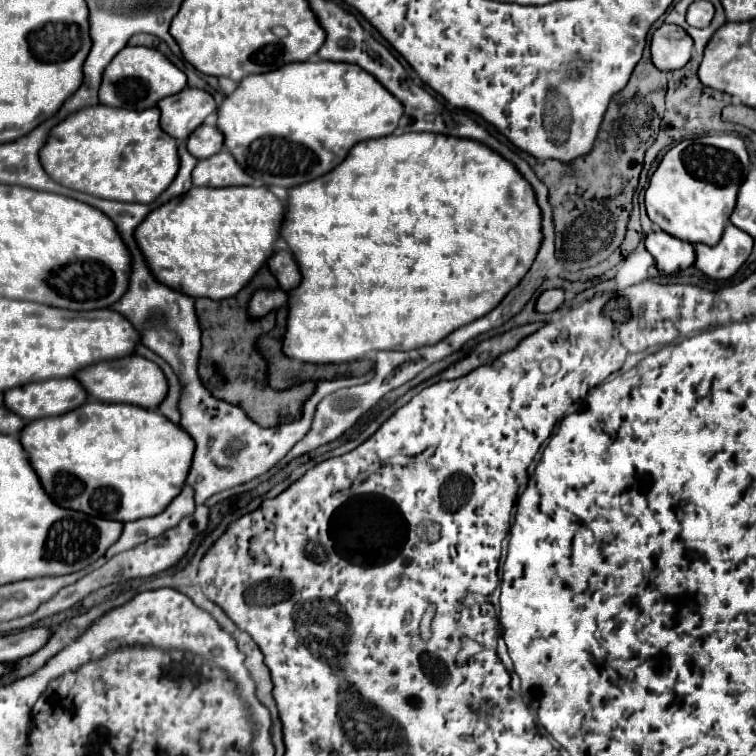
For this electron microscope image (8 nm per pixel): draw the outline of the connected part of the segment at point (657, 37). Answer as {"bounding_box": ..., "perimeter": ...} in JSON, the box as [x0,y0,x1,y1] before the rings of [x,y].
{"bounding_box":[651,23,693,71],"perimeter":[[[663,23],[651,37],[651,59],[661,71],[675,71],[685,67],[691,59],[693,41],[679,25]]]}

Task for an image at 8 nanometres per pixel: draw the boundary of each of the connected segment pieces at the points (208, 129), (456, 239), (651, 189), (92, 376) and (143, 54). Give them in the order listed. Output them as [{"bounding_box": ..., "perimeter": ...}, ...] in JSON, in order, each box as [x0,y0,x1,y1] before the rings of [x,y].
[{"bounding_box":[187,125,225,159],"perimeter":[[[201,125],[197,127],[189,139],[187,139],[187,149],[193,153],[193,157],[197,159],[205,159],[211,157],[213,153],[221,151],[225,145],[225,139],[221,135],[221,131],[217,127],[211,125]]]},{"bounding_box":[281,133,541,363],"perimeter":[[[405,133],[361,141],[349,151],[349,157],[337,165],[337,169],[305,185],[297,185],[297,189],[289,189],[287,215],[281,235],[291,247],[303,273],[301,285],[289,291],[289,319],[283,339],[285,355],[305,363],[347,363],[363,359],[369,351],[411,351],[417,347],[435,345],[453,333],[453,329],[459,329],[461,325],[489,313],[493,305],[501,303],[501,297],[505,297],[509,289],[517,287],[517,281],[521,281],[521,277],[529,271],[529,265],[533,265],[533,257],[541,245],[541,209],[533,187],[525,181],[525,177],[521,177],[511,161],[501,157],[491,147],[463,137]]]},{"bounding_box":[645,135,749,245],"perimeter":[[[703,135],[695,139],[683,139],[671,147],[655,173],[649,179],[645,191],[647,215],[665,233],[689,241],[691,245],[717,245],[723,229],[735,209],[739,187],[749,171],[749,155],[745,143],[735,135]]]},{"bounding_box":[77,355,169,409],"perimeter":[[[141,355],[91,365],[89,369],[81,369],[81,373],[77,373],[77,379],[85,389],[89,389],[91,399],[105,403],[131,403],[143,409],[157,409],[157,405],[161,405],[161,401],[169,393],[169,383],[161,367]]]},{"bounding_box":[99,47,187,111],"perimeter":[[[125,47],[109,63],[103,73],[103,83],[99,89],[99,101],[111,107],[125,107],[143,111],[155,107],[163,97],[179,93],[187,85],[187,77],[179,71],[161,51],[149,47]]]}]

